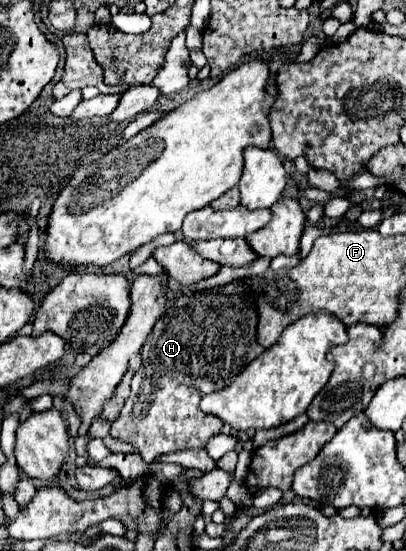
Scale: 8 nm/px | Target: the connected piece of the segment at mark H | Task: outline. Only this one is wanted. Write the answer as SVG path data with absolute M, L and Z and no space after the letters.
M227 284L209 292L195 292L189 296L179 296L157 320L153 332L141 348L141 368L133 374L131 394L119 414L111 424L111 436L125 440L141 448L141 458L151 464L159 454L175 452L181 448L205 446L207 440L221 432L223 422L215 416L203 414L199 410L199 400L205 394L221 390L227 386L227 378L235 378L251 360L255 360L263 348L255 340L257 332L257 312L251 302L251 294L243 284Z

